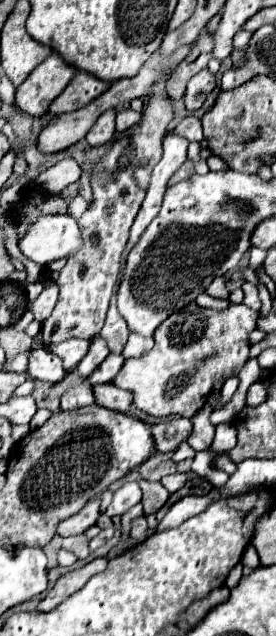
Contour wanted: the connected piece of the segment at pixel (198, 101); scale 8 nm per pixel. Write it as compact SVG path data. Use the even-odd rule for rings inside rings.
M204 68L202 72L198 72L190 82L188 82L188 88L186 88L186 94L184 94L184 102L186 102L186 110L188 112L196 112L202 108L206 96L216 88L216 76Z

